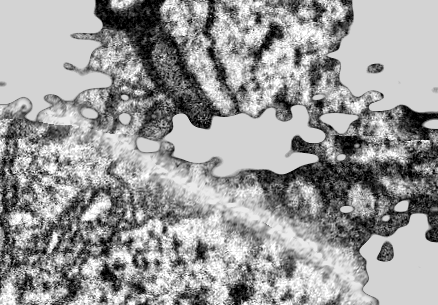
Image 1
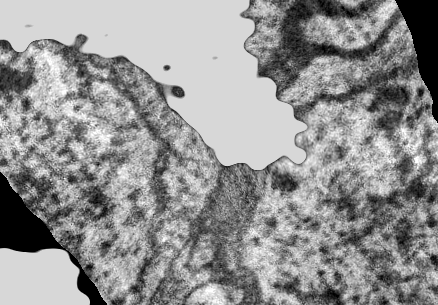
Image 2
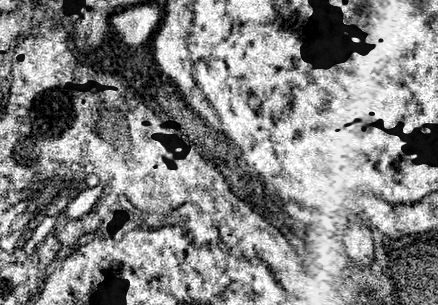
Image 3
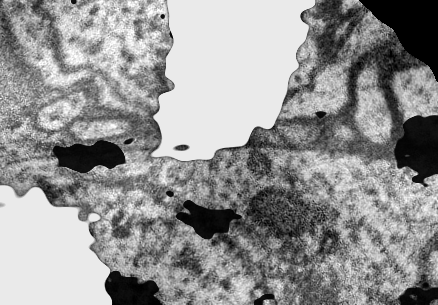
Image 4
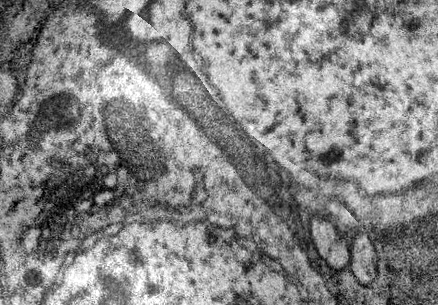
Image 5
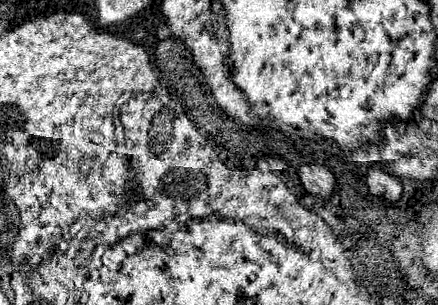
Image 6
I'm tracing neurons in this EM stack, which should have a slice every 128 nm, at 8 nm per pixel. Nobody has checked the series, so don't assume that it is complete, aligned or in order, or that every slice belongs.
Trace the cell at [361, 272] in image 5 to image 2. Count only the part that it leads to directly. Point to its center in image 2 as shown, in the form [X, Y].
[215, 297]

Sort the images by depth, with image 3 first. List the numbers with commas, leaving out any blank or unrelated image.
3, 5, 4, 2, 1, 6

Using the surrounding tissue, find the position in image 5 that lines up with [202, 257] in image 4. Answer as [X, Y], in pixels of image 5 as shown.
[172, 242]

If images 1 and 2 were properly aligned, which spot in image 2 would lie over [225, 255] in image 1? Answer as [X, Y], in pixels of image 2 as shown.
[130, 177]

